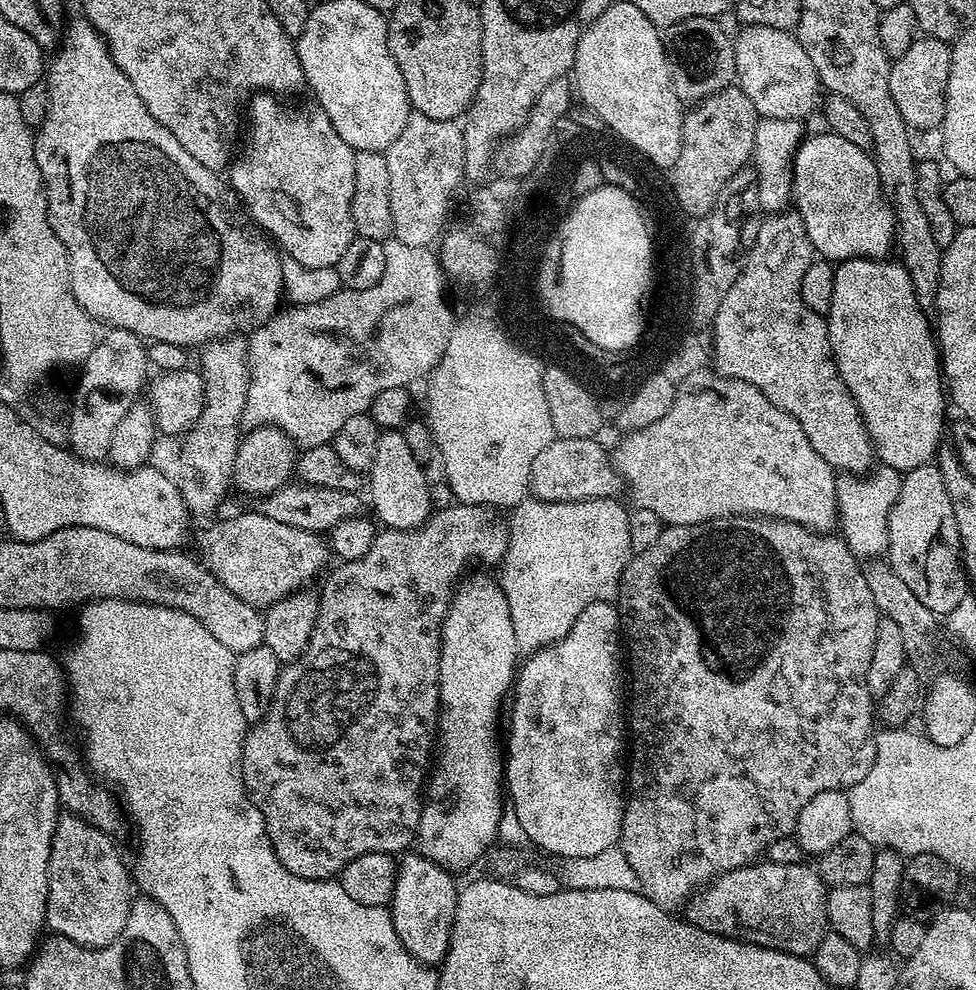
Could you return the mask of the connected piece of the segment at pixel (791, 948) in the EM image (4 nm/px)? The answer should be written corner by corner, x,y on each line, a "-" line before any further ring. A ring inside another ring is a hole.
753,862
743,868
723,872
715,880
692,893
686,904
686,918
702,930
710,930
731,940
742,940
746,944
757,944
770,950
794,954
805,958
815,953
822,942
828,926
829,889
815,867
807,868
804,862
778,865
769,862

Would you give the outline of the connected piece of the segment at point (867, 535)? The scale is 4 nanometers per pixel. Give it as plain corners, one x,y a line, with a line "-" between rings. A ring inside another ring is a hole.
879,465
864,477
843,475
836,483
838,528
848,548
860,558
874,558
887,551
888,518
901,492
902,474
896,468

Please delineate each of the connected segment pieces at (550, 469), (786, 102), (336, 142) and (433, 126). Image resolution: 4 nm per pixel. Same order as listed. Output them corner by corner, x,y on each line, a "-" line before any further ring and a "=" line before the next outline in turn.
553,438
551,442
534,458
530,492
537,500
550,502
570,502
571,500
602,500
617,495
616,487
622,481
614,467
609,449
598,442
586,438
=
747,25
734,36
736,49
735,83
754,102
760,118
786,118
803,121
812,111
817,111
821,99
820,77
810,62
810,54
791,31
768,25
=
272,94
251,97
252,125
247,125
248,145
244,153
231,161
230,187
253,221
283,251
287,259
304,268
335,269
356,236
352,221
352,195
354,194
354,158
356,152
334,130
328,115
318,106
287,108
283,99
=
413,111
409,115
406,126
402,126
402,134
394,138
386,153
386,170
390,170
390,214
392,215
392,236
415,248
426,248
428,241
435,236
440,221
444,218
445,207
454,202
452,196
456,187
466,176
464,162
464,133
456,120
440,120
426,118
421,112

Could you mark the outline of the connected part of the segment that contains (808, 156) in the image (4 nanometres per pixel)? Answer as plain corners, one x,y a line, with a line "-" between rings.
827,130
821,132
821,136
812,136
809,140
807,137
801,143
791,167
794,208
806,226
813,249
829,262
887,257
898,236
896,213
880,185
875,159
867,151
864,153
860,144

